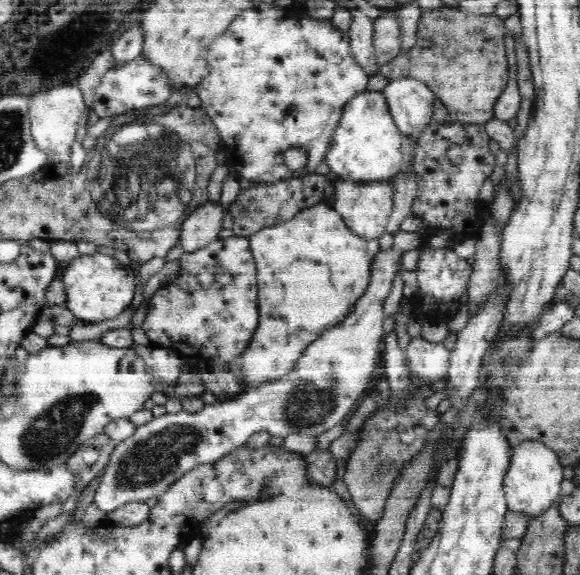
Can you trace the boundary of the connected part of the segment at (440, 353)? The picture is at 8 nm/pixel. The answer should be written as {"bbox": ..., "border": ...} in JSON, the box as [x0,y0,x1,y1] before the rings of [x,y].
{"bbox":[406,337,451,385],"border":[[[413,337],[406,350],[408,365],[417,380],[433,385],[448,378],[451,351],[443,342],[428,342],[424,338]]]}

